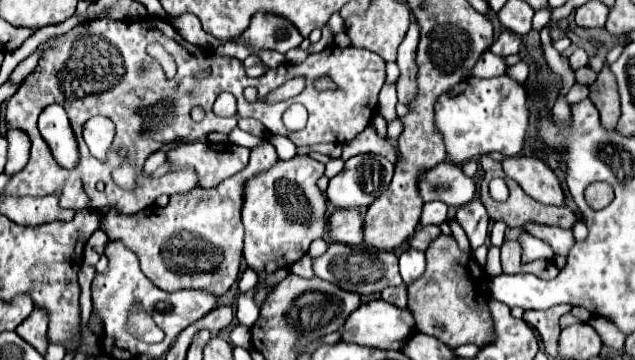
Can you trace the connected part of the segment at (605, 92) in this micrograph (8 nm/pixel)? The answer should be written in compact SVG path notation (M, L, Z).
M611 48L607 54L607 64L603 71L599 73L597 81L589 87L589 99L595 103L595 107L601 113L601 125L607 131L613 131L619 119L619 95L617 95L617 85L615 77L610 71L610 65L619 57L615 48Z

